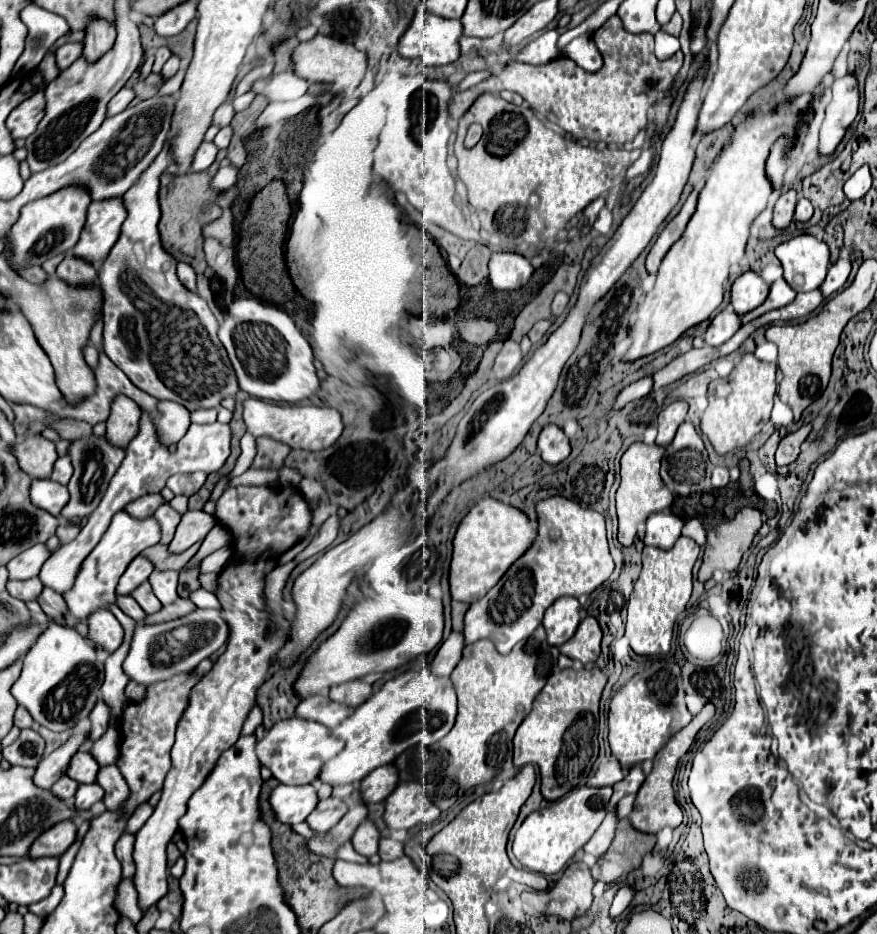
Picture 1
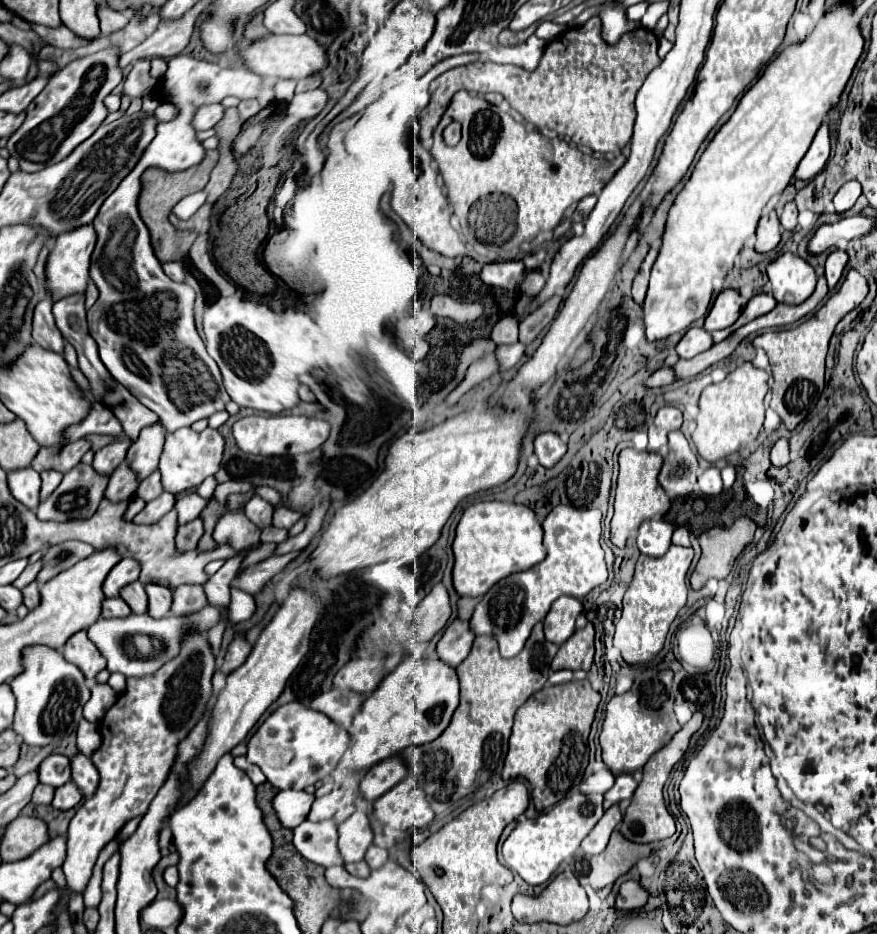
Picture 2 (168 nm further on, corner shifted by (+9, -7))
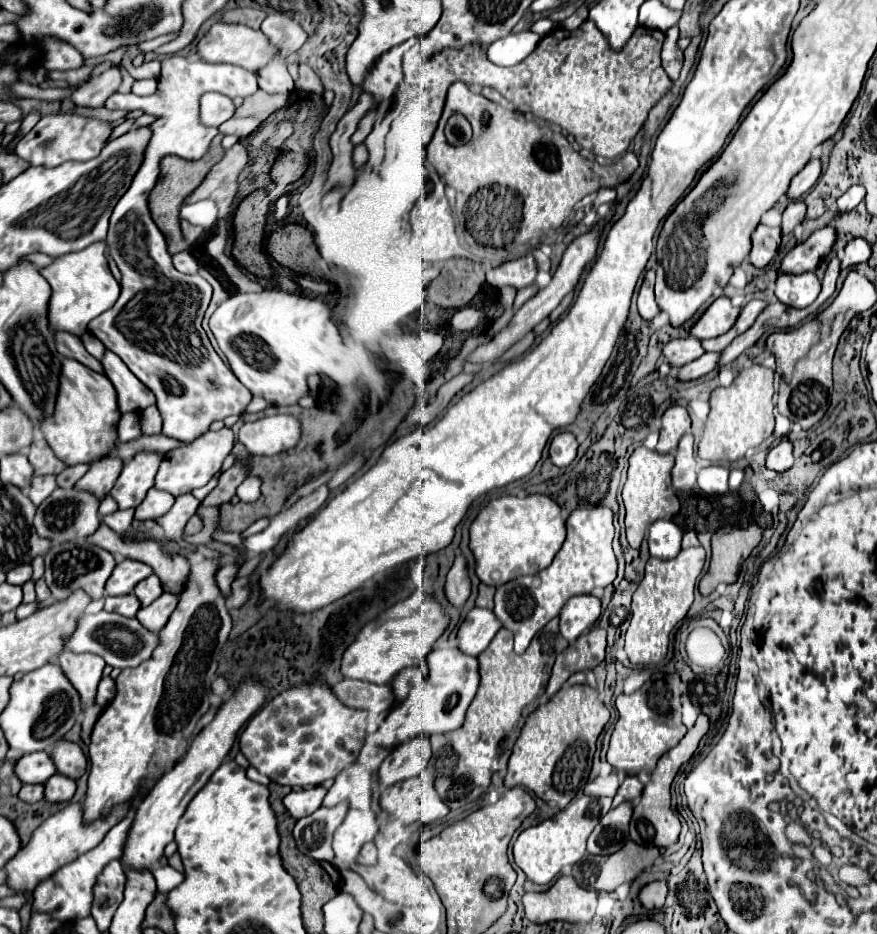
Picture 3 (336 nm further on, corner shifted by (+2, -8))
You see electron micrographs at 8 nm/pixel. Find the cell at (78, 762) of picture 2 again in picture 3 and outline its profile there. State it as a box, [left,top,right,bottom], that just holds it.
[49,740,87,780]

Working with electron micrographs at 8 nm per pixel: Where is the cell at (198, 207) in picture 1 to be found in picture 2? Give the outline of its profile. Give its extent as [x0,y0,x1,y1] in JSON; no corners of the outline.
[140,151,218,263]

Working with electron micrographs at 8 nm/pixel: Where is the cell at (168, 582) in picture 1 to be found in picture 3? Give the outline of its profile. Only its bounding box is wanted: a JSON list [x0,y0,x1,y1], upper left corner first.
[135,592,177,632]

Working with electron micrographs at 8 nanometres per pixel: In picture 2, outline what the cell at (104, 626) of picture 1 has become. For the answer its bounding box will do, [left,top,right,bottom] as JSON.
[64,631,106,681]

